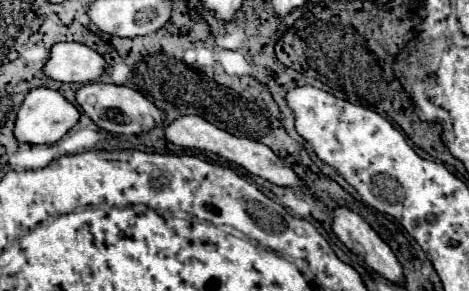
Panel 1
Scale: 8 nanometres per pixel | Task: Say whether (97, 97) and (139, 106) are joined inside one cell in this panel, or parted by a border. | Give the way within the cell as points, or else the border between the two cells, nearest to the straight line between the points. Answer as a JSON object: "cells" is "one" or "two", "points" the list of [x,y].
{"cells":"one","points":[[118,100]]}

